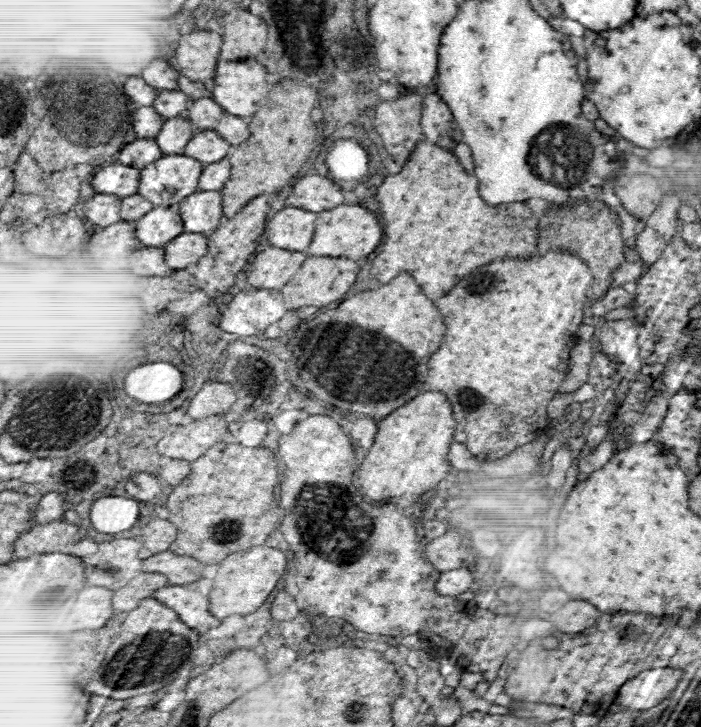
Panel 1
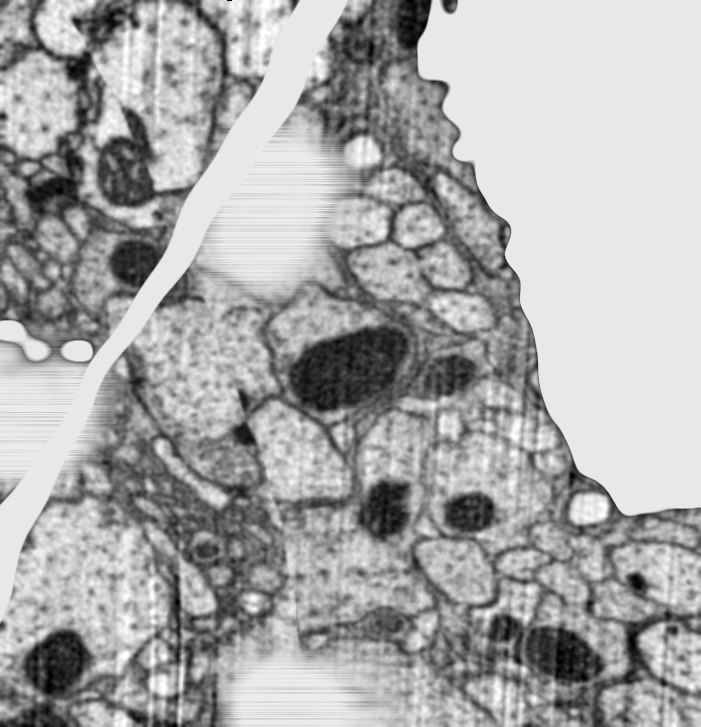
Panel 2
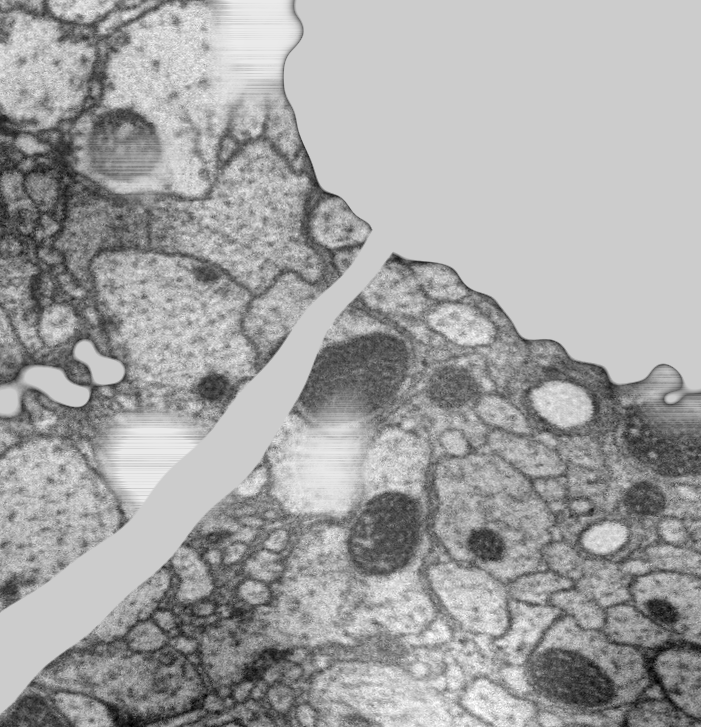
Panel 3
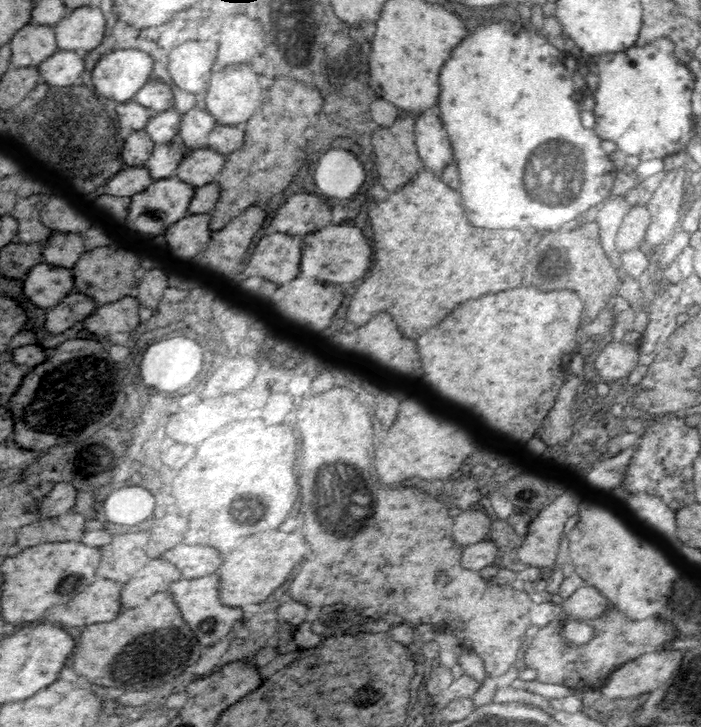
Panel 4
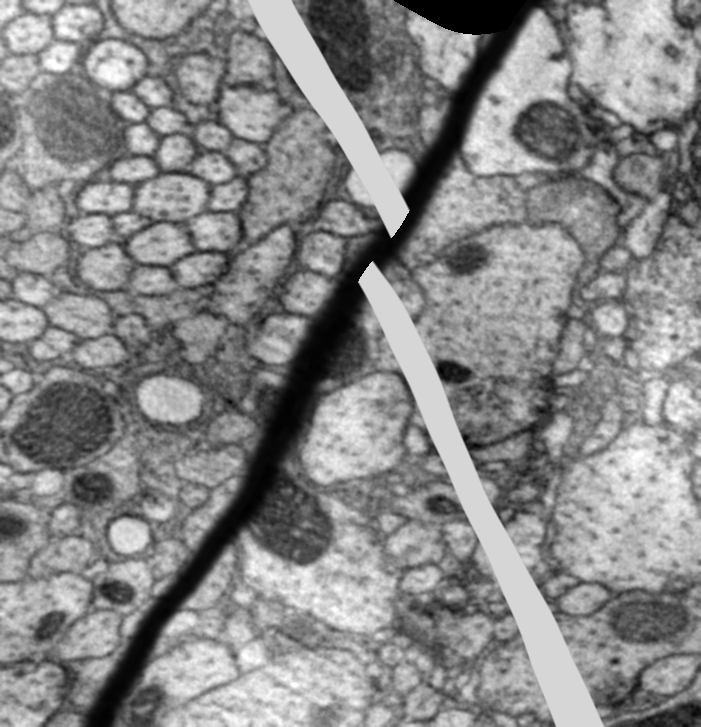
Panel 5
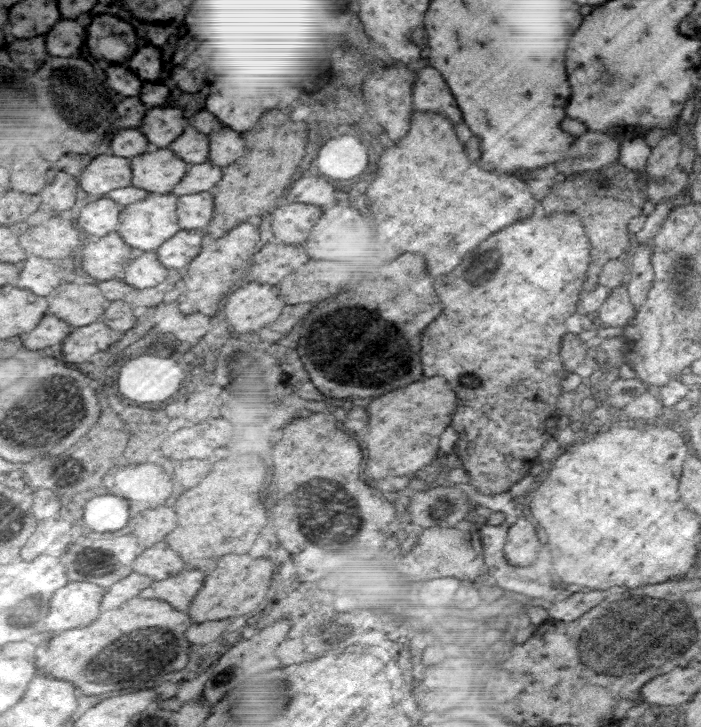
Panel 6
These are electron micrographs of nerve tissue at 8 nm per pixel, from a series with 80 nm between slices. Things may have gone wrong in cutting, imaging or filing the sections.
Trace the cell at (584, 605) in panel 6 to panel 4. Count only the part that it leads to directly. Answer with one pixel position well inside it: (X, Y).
(586, 603)

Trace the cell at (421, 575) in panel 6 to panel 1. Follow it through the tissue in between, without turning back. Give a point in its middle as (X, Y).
(453, 551)

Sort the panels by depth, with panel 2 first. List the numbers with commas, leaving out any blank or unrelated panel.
2, 4, 3, 1, 5, 6

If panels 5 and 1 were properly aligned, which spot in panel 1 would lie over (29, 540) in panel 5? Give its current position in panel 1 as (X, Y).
(13, 527)

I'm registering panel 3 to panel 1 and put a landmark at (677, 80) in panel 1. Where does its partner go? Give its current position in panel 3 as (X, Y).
(7, 65)

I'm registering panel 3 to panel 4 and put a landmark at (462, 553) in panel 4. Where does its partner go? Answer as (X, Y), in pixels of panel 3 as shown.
(266, 588)

